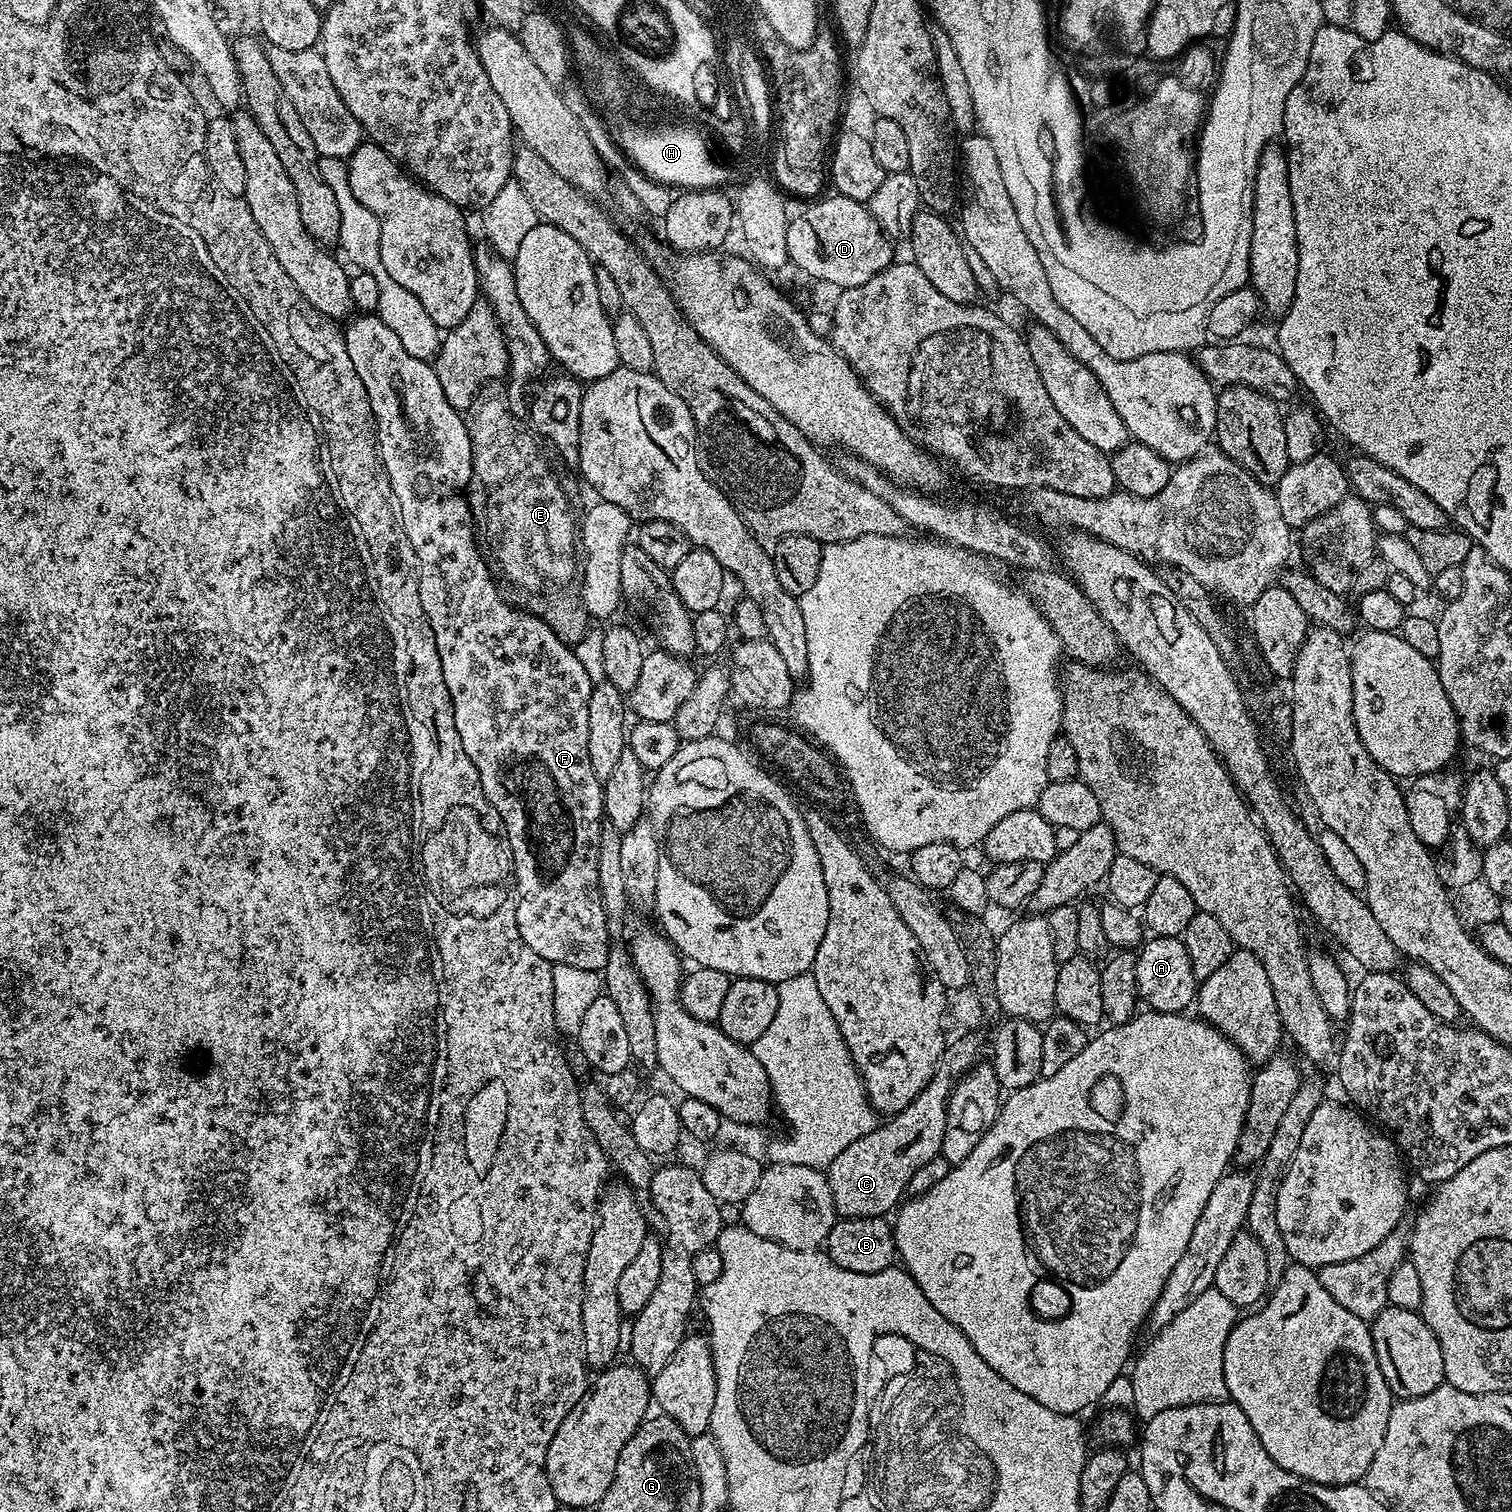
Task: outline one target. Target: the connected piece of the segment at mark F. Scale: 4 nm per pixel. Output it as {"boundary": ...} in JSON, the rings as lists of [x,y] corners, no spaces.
{"boundary":[[[360,314],[349,319],[343,325],[346,354],[350,354],[350,362],[354,362],[354,370],[358,370],[358,378],[362,378],[362,386],[366,386],[366,394],[370,398],[372,419],[376,422],[376,443],[380,445],[380,457],[392,487],[392,498],[404,528],[406,538],[416,555],[418,578],[418,594],[422,602],[422,610],[430,622],[430,630],[434,630],[434,642],[438,646],[438,658],[442,662],[442,678],[446,682],[446,690],[450,690],[450,702],[454,706],[454,726],[458,730],[458,738],[462,738],[462,747],[470,754],[470,762],[478,770],[478,778],[482,782],[482,790],[486,798],[498,810],[502,831],[508,835],[512,851],[512,874],[516,889],[514,913],[518,922],[518,930],[543,960],[551,965],[574,966],[575,969],[603,973],[608,957],[610,937],[608,935],[608,919],[602,906],[602,890],[598,886],[598,834],[600,823],[606,819],[604,815],[604,790],[602,781],[594,774],[594,766],[590,766],[590,694],[594,681],[586,674],[582,662],[578,662],[575,651],[555,636],[554,630],[529,612],[512,607],[501,596],[501,589],[490,571],[488,561],[482,555],[481,546],[477,541],[476,529],[473,527],[471,506],[468,504],[468,485],[471,482],[471,442],[467,432],[465,417],[461,409],[450,406],[446,402],[446,394],[442,390],[442,382],[438,382],[435,367],[422,358],[414,358],[414,354],[406,354],[401,340],[375,314]]]}

